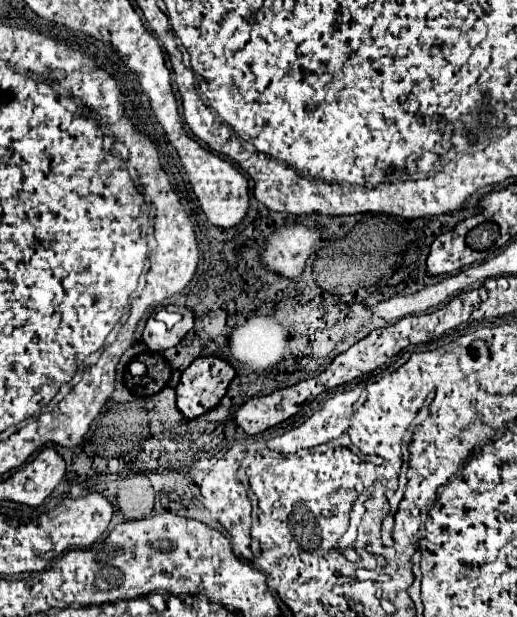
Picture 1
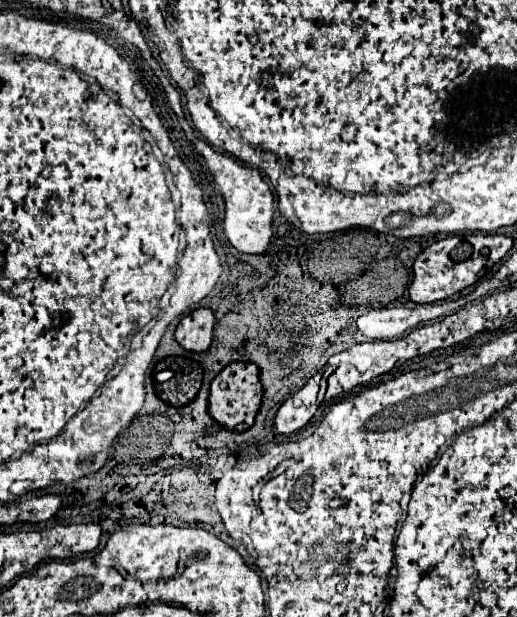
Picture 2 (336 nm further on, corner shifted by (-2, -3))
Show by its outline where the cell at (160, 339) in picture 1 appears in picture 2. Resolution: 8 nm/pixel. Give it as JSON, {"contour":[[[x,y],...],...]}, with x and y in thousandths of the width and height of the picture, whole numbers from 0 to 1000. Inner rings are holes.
{"contour":[[[381,499],[354,512],[338,532],[338,551],[369,571],[397,571],[408,561],[416,512],[404,499]]]}

